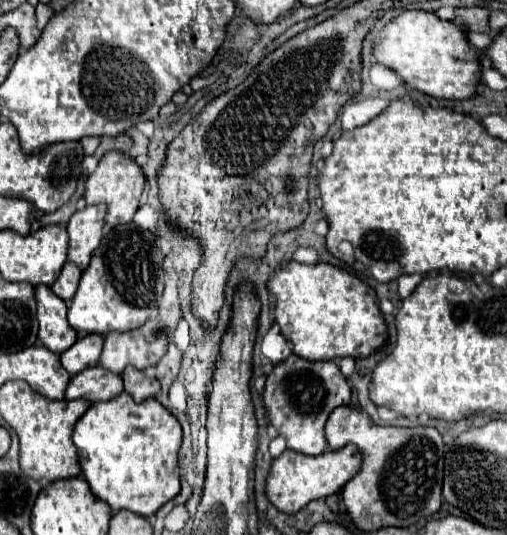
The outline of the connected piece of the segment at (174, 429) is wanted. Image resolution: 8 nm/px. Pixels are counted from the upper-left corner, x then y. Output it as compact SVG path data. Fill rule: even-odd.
M122 392L108 402L92 404L76 422L72 442L78 448L84 480L112 512L130 510L148 518L180 492L178 452L182 428L156 398L136 404L130 394Z

